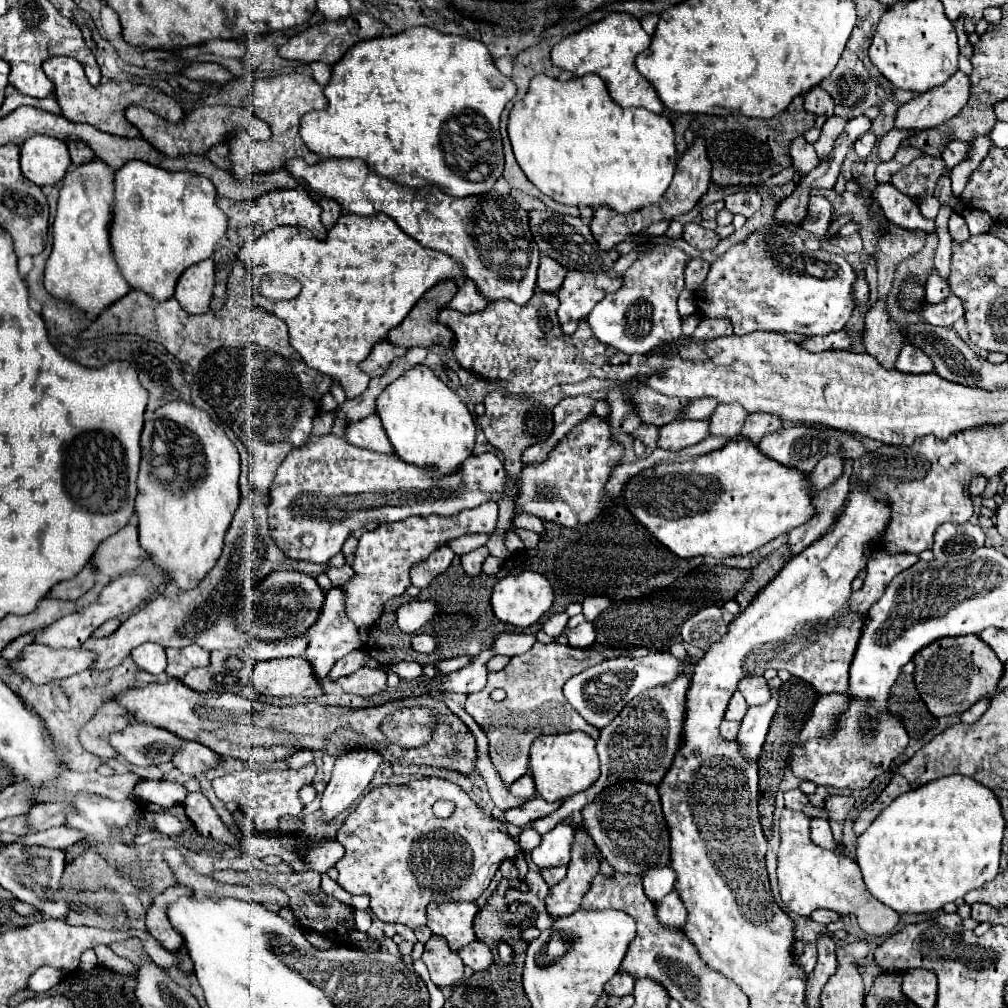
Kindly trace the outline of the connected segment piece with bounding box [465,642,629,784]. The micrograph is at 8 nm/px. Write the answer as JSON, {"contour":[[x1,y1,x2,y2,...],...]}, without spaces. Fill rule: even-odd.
{"contour":[[535,642,529,652,513,656,503,670,491,672,489,682,483,690,467,696,465,710,487,732,491,760,493,760,495,768,499,770,503,782,513,784,515,780,519,780,523,774,529,772,529,746,541,734,583,730,591,738,595,738,595,740,599,738,599,728,595,728,587,720,583,720,579,716,579,712,575,712,575,708,565,700,563,684,571,676,583,672,585,668,607,660,609,658,607,652,617,652,621,656,629,656,627,648,603,646,597,642,583,650,571,648,569,644],[497,688,503,688,507,694,505,700,501,700,501,702,491,700,491,692]]}

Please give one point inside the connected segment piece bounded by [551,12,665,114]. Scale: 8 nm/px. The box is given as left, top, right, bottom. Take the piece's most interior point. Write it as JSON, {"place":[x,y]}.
{"place":[607,48]}

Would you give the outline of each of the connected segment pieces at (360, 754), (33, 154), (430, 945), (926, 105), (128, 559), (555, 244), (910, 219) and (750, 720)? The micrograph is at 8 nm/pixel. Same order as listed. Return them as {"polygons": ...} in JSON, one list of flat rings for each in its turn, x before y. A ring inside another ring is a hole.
{"polygons":[[[351,750,337,756,333,776,321,796,321,820,333,822,355,800,363,796,363,790,373,780,383,758,373,750]],[[35,136,21,146,21,172,37,186,53,186,71,164,67,144,51,136]],[[433,934,427,942,425,942,425,950,421,960,425,962,431,980,439,986,453,986,463,978,463,960,459,960,459,954,455,950,449,948,447,940,443,936]],[[957,70,957,74,953,74,951,80,947,80,939,88,919,94,907,104,903,104,897,112,895,126,923,130,947,122,949,118,959,114,961,108,969,102,969,88,969,76]],[[131,522,99,544,91,558,91,564,99,574,117,578,135,570,143,560,147,560,147,552,139,546,137,526,135,522]],[[533,210,529,212,529,228,531,234,537,242,537,248,541,254,553,258,555,262,559,262,561,266,565,266,567,270,579,270,579,272,607,272,609,268,615,266,615,262,619,260,619,252,611,250,611,252,603,252,599,248,599,244,595,242,589,224,581,218,573,218,573,216,565,216,553,210]],[[875,184,873,188,869,188,869,196,877,198,879,206,883,208,891,224,899,224,899,226,905,226,911,230,923,230,923,232,935,230,933,220,923,218,917,204,909,196,901,194,893,184]],[[773,696,767,704,763,706,751,706,741,720,739,734,737,734,737,744,747,762,757,762,761,756,761,748,771,724,771,718,777,710,777,698]]]}

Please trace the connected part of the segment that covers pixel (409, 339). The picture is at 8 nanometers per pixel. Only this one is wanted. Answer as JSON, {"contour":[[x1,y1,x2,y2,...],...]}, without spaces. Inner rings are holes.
{"contour":[[455,280,439,282,435,288,431,288,431,292,423,296,423,300,415,304,415,308,407,314,407,320,403,320,399,328,393,328,389,332,387,340,405,350,413,346,431,348,431,346,437,346,439,342,443,348,451,350,453,332,447,326,439,324,437,314,455,296,455,292,457,292],[439,334,441,334,441,340,439,340]]}

